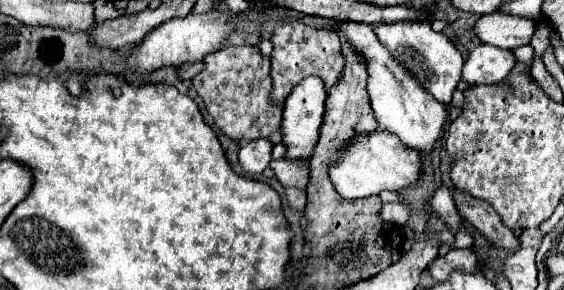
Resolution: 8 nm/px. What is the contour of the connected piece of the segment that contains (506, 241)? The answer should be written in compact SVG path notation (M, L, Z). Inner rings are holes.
M461 189L453 191L453 201L459 215L467 219L473 227L477 227L493 245L507 249L515 249L519 245L519 239L501 223L501 217L497 215L497 211L493 211L493 207L489 207L489 203L471 197Z

